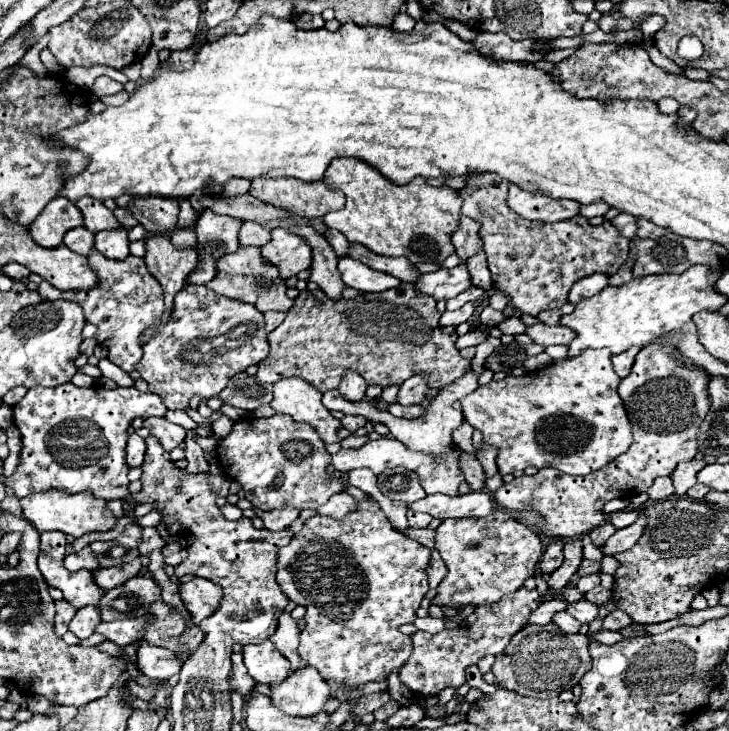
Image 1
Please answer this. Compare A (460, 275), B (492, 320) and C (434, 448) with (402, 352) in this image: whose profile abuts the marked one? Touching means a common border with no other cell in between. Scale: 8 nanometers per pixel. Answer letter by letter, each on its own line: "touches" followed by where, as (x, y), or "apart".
A: touches (423, 293)
B: apart
C: touches (455, 379)

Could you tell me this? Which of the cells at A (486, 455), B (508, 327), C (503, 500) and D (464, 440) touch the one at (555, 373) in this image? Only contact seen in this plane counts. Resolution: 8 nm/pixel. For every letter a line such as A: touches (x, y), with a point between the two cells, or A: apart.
A: touches (495, 455)
B: apart
C: touches (609, 461)
D: touches (469, 423)

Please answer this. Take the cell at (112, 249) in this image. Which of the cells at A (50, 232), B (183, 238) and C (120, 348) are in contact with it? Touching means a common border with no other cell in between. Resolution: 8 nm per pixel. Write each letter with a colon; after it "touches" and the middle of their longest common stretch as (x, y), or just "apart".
A: apart
B: apart
C: touches (109, 257)

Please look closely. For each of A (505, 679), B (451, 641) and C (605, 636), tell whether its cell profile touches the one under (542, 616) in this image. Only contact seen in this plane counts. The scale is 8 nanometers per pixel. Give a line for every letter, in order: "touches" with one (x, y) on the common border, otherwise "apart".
A: touches (538, 624)
B: touches (532, 610)
C: apart

